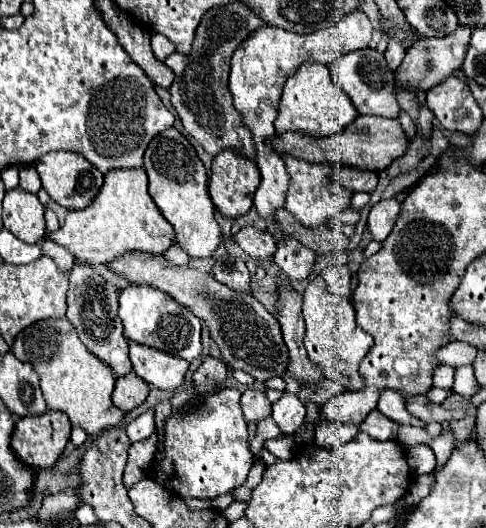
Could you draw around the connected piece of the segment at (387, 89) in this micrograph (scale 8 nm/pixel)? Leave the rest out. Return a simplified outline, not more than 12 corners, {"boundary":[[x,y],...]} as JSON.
{"boundary":[[376,49],[348,53],[332,81],[360,115],[396,119],[396,81]]}

